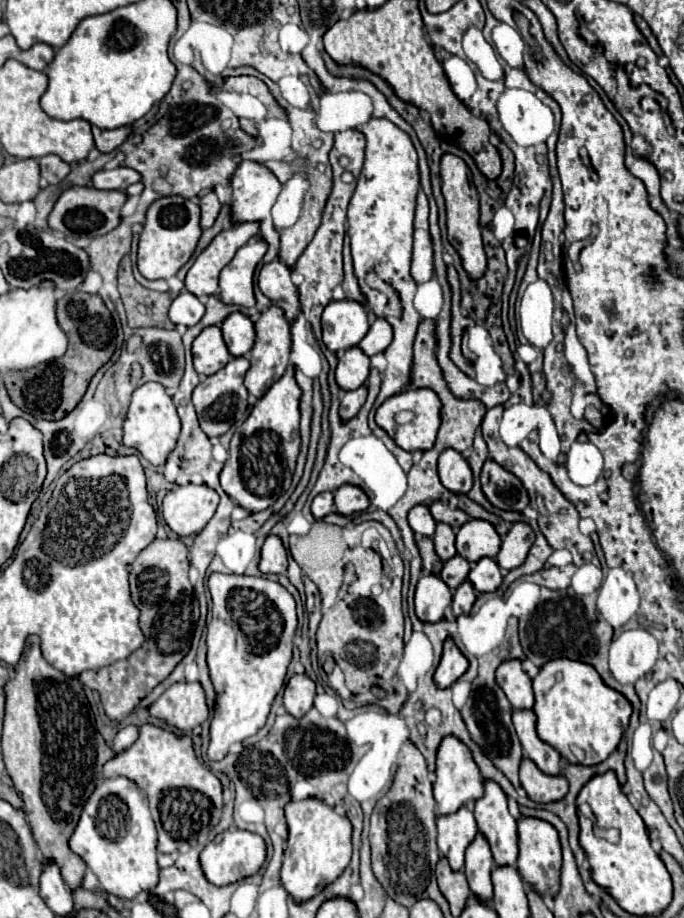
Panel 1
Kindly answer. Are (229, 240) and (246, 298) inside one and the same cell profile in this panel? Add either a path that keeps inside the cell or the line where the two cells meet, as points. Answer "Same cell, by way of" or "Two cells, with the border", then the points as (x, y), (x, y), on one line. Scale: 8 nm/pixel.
Two cells, with the border (218, 295), (221, 270), (233, 260), (237, 250), (243, 244), (246, 244), (255, 234), (259, 233)

